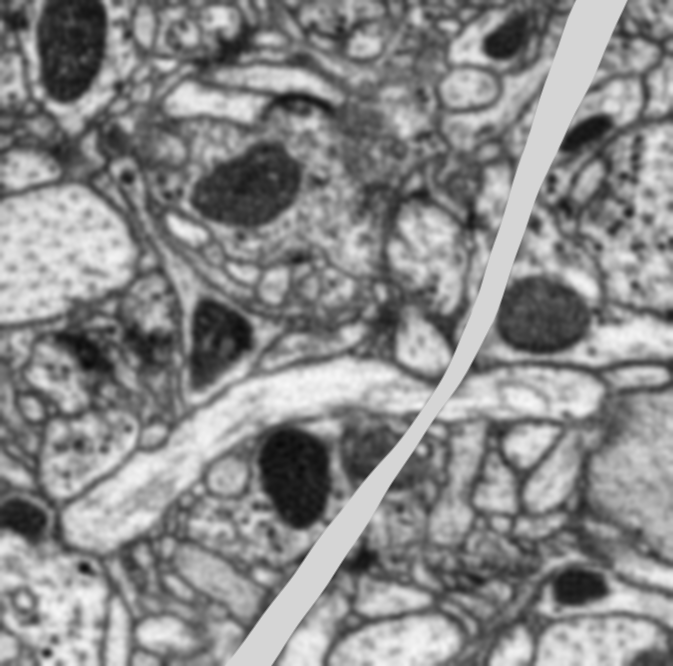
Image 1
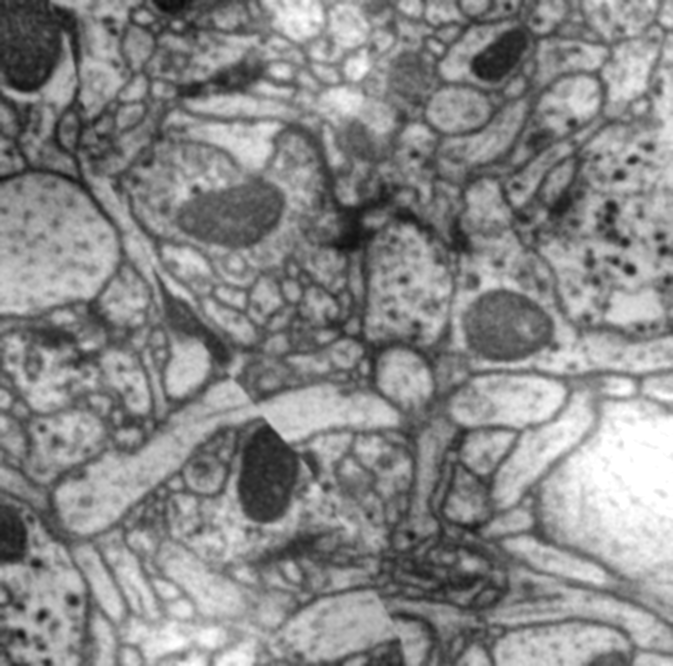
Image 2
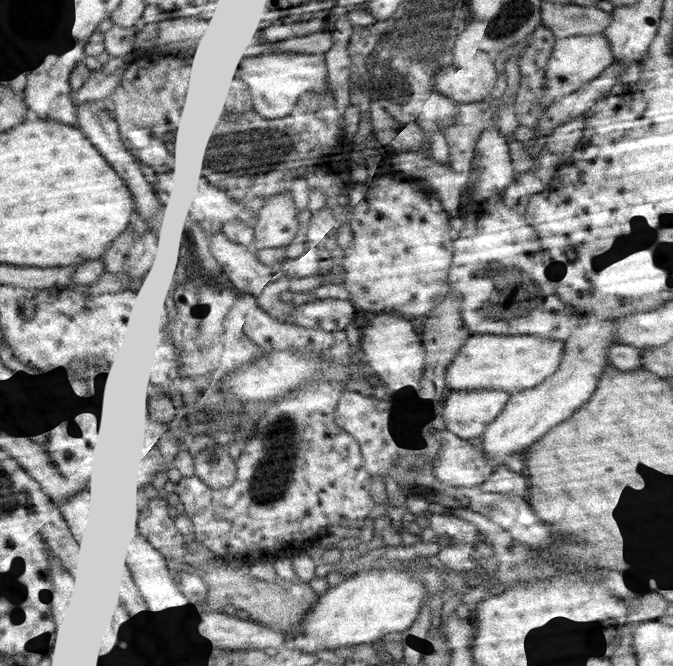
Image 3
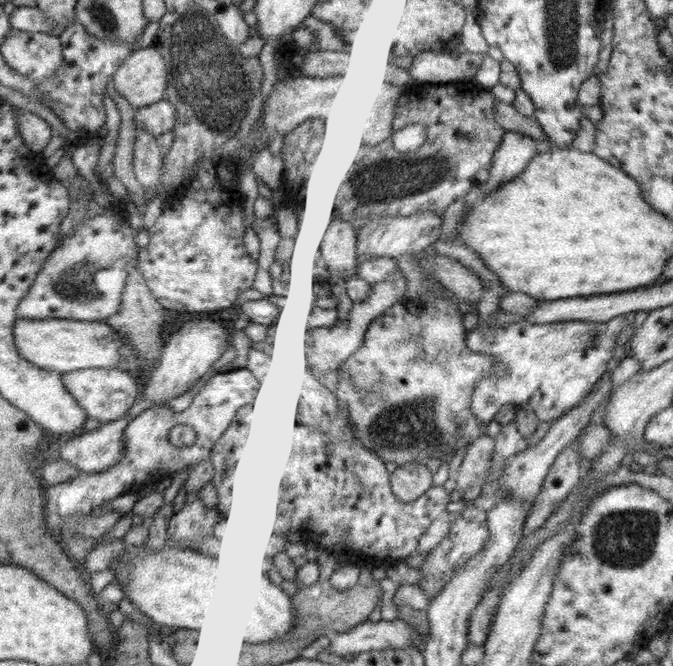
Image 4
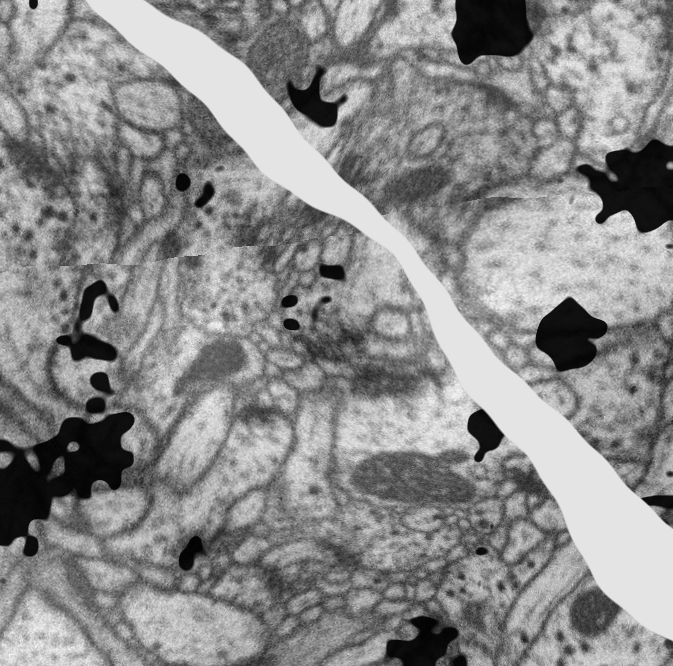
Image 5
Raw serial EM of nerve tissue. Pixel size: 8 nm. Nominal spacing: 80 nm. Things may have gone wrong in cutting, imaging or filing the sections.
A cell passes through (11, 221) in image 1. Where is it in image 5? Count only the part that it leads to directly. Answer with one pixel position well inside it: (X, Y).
(599, 250)

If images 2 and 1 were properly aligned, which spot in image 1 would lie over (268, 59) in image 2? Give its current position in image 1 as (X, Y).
(269, 29)

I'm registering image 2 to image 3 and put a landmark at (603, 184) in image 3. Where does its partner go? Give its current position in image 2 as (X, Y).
(608, 216)

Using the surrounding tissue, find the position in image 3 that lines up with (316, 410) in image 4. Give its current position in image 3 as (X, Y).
(314, 416)

